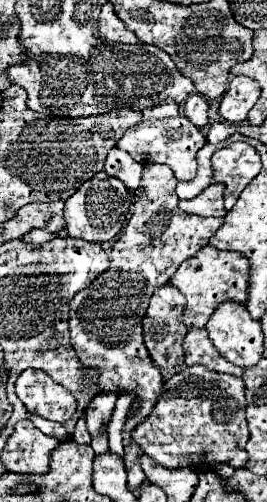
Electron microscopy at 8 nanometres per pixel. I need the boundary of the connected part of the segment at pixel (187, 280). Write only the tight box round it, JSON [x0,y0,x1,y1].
[170,245,250,329]

